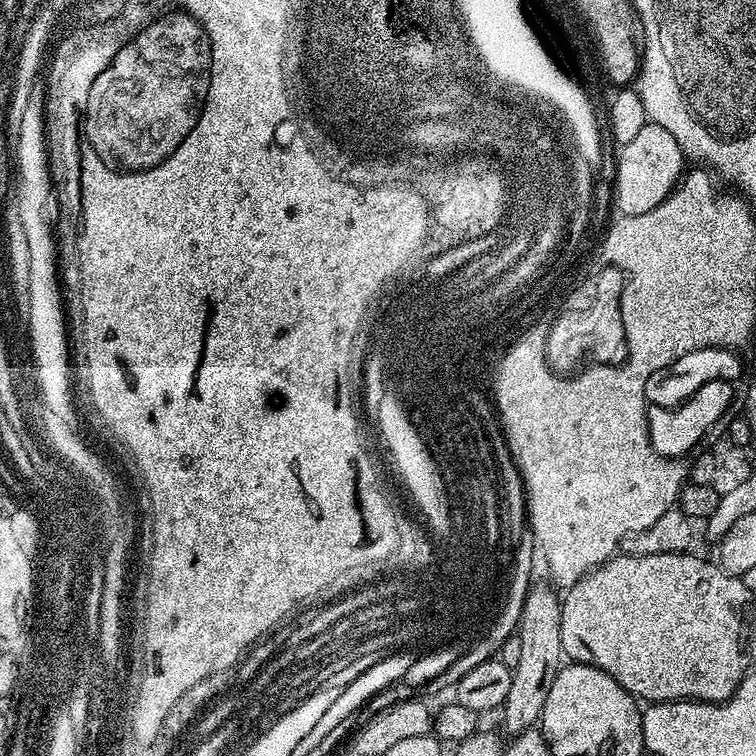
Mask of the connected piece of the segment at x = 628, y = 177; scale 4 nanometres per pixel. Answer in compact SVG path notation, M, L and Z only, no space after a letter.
M651 122L644 124L642 130L638 130L638 135L622 145L619 151L614 208L620 216L646 214L646 210L654 210L658 202L665 200L674 191L686 168L686 157L678 142L674 142L674 134Z

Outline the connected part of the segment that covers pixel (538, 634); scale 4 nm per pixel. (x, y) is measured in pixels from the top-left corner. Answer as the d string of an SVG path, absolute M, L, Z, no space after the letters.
M533 583L526 594L526 602L522 606L522 614L518 625L518 635L522 638L521 658L518 666L512 669L510 694L506 694L506 702L502 709L504 715L503 731L508 734L524 732L539 721L546 706L546 694L550 694L550 686L554 686L554 678L560 673L562 661L565 659L562 650L562 618L560 617L561 597L556 596L557 589L551 583Z

